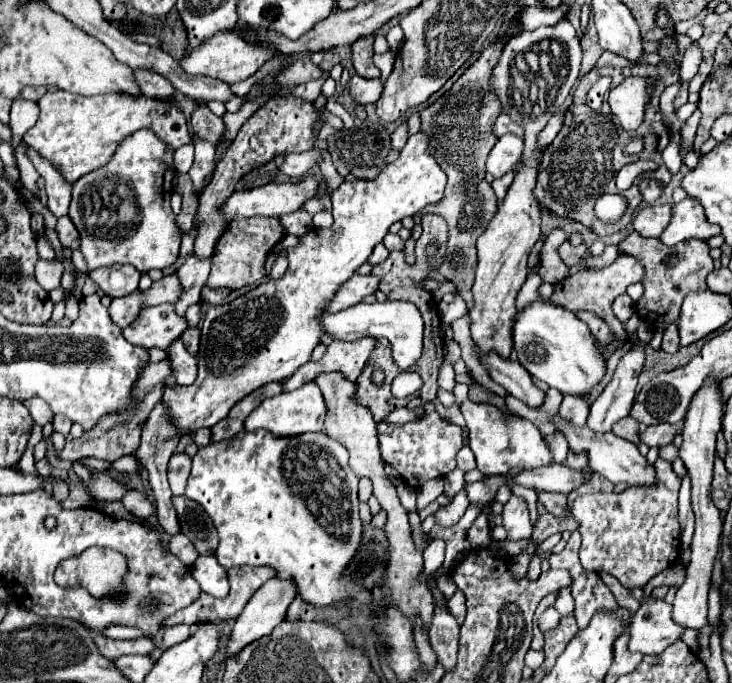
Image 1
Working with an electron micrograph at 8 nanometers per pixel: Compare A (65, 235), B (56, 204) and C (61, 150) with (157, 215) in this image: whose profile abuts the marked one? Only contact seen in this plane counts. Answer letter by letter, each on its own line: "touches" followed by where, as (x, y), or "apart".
A: touches (76, 229)
B: touches (70, 199)
C: touches (118, 146)

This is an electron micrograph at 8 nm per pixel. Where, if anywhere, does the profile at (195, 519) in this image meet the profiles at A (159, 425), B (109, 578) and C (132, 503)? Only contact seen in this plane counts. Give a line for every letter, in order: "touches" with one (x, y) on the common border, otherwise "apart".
A: touches (176, 513)
B: apart
C: apart

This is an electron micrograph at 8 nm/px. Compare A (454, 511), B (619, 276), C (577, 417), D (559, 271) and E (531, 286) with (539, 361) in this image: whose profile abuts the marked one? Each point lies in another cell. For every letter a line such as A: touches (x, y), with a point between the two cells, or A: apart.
A: apart
B: touches (562, 307)
C: touches (573, 394)
D: apart
E: touches (531, 303)

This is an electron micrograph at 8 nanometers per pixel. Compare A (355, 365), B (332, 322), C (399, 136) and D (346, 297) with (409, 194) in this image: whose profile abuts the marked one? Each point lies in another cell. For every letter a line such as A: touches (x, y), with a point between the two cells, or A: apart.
A: touches (295, 371)
B: touches (321, 322)
C: touches (405, 143)
D: touches (337, 289)

